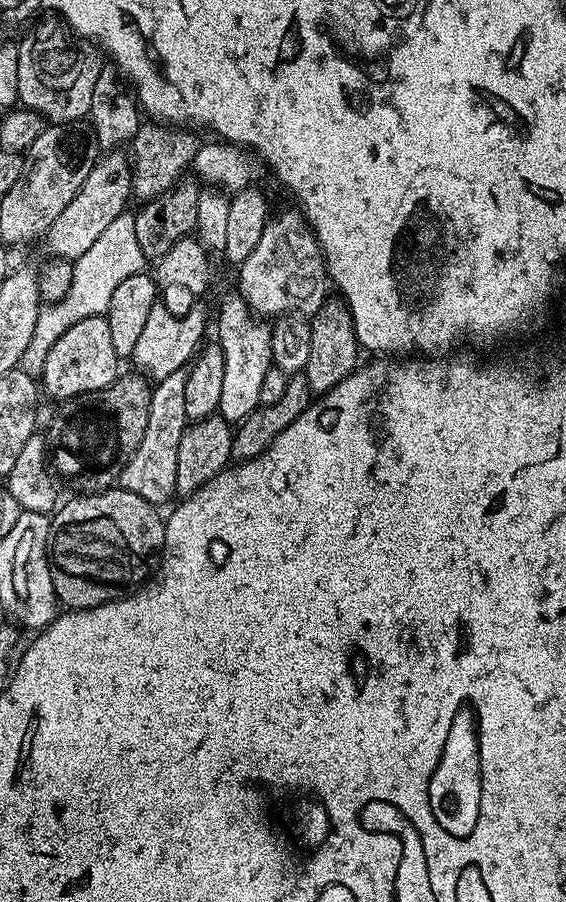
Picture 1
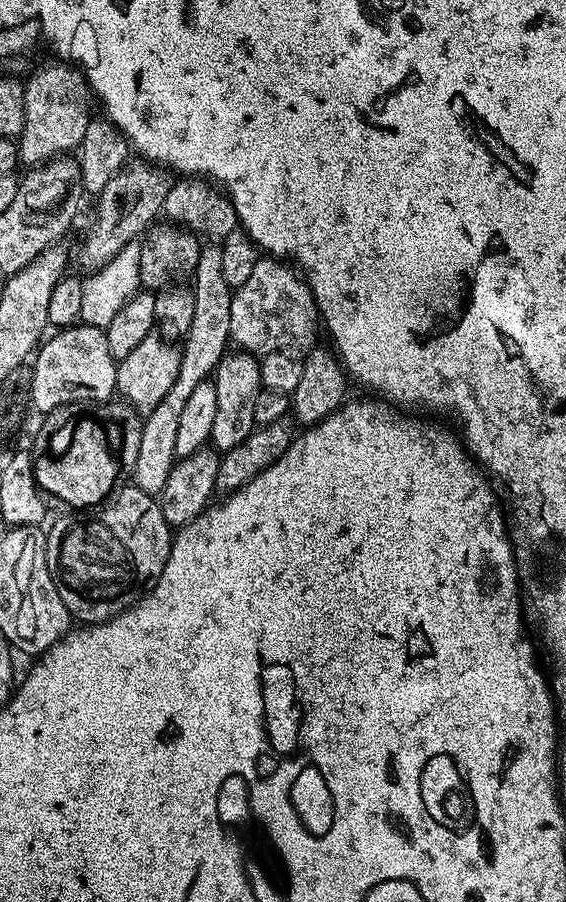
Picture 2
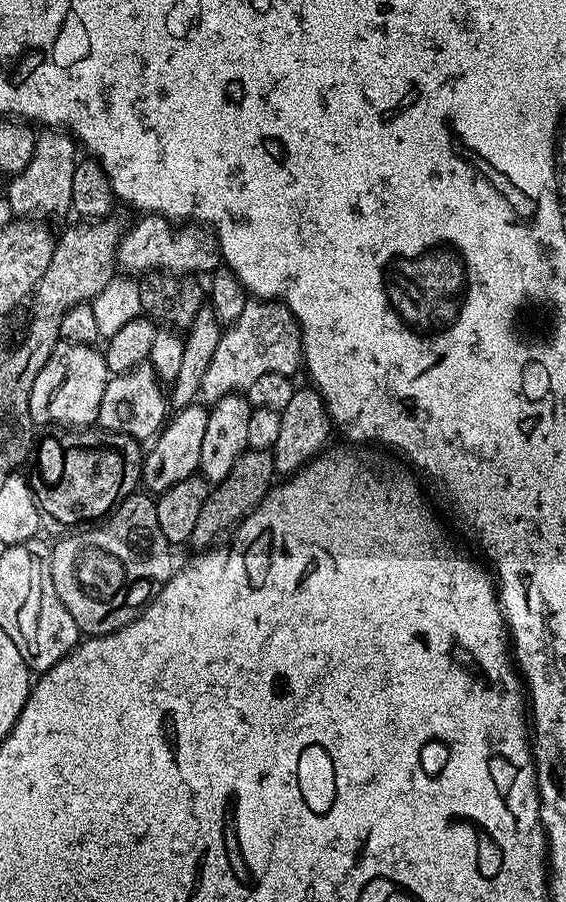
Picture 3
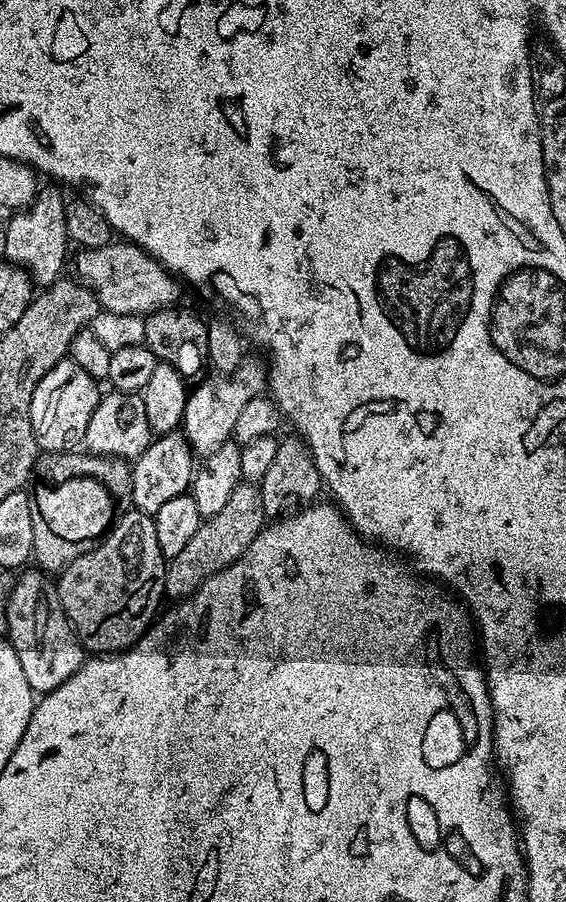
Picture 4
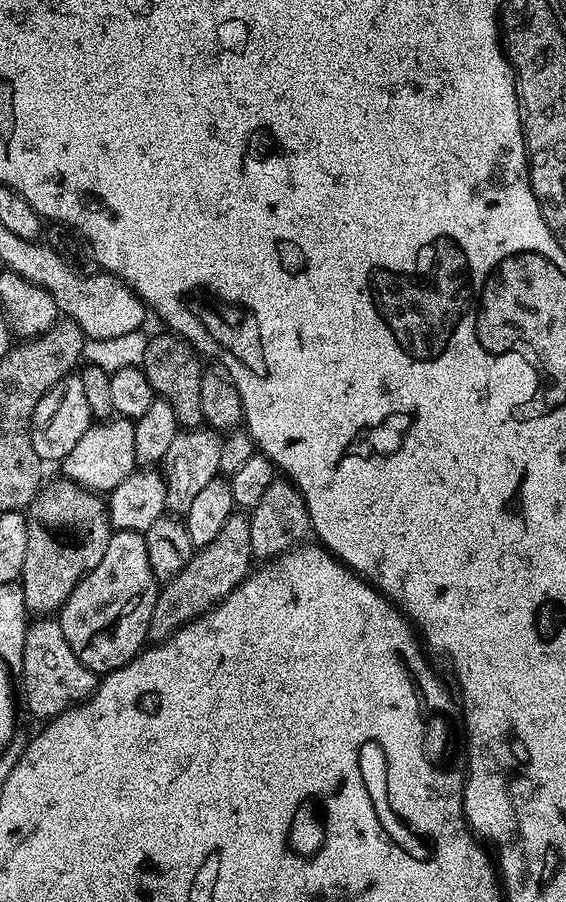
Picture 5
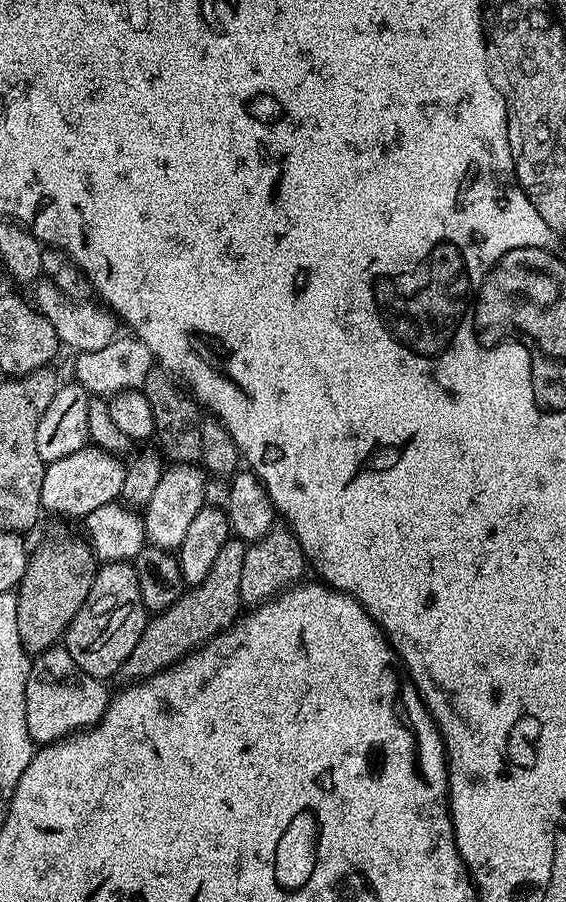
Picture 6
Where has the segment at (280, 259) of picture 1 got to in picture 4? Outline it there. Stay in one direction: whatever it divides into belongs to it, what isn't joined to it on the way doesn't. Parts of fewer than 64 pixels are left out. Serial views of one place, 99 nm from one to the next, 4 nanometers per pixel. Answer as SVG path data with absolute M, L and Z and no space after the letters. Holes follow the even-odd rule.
M244 362L231 375L216 378L220 380L201 379L199 381L201 384L189 391L182 431L197 457L206 457L218 446L227 443L233 437L235 422L238 421L238 414L241 413L246 402L249 402L252 396L261 395L266 384L265 369L263 367L260 369L256 364L248 364Z

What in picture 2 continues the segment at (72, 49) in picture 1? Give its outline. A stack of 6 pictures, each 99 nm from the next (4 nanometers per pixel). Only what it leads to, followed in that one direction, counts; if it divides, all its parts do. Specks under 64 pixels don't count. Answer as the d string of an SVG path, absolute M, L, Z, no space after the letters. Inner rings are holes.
M68 62L44 64L29 80L23 81L25 98L25 126L18 137L20 164L39 166L56 157L79 149L82 134L90 119L88 100L90 89L84 73Z

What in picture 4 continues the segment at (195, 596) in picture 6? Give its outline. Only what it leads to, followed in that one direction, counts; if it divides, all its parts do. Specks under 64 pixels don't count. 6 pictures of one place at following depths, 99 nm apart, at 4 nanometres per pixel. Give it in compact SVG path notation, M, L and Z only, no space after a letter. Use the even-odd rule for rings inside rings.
M241 482L234 486L234 492L226 501L226 506L218 510L218 514L207 517L200 529L186 542L181 552L167 561L164 573L164 596L172 598L188 598L196 587L215 572L230 566L254 542L266 523L260 485L256 482Z

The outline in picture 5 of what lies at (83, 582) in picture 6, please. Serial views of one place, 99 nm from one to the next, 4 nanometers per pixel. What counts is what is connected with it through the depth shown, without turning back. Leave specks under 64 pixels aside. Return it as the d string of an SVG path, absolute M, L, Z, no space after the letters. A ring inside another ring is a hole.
M59 478L53 484L45 483L26 509L26 562L18 581L24 591L24 605L29 613L44 618L49 614L59 613L60 608L70 598L74 586L87 572L94 570L106 554L108 539L113 534L112 522L108 518L108 505L103 495L88 491L73 480Z

